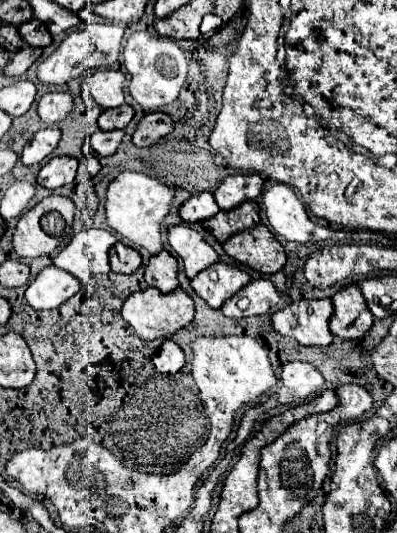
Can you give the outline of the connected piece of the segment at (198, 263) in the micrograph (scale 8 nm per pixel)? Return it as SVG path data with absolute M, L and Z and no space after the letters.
M175 225L169 229L169 245L183 259L185 275L189 279L193 279L203 269L219 261L219 255L215 253L215 249L195 229L185 225Z

